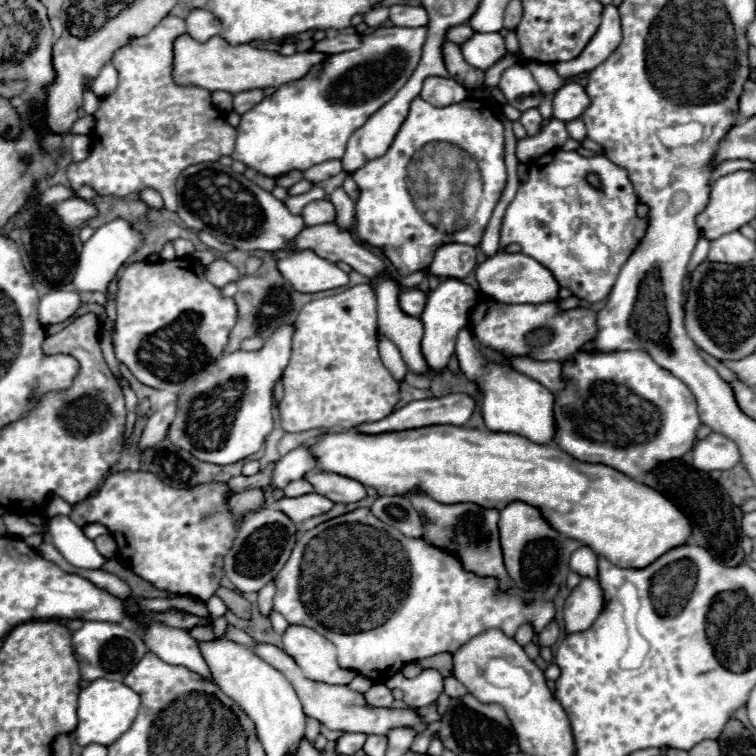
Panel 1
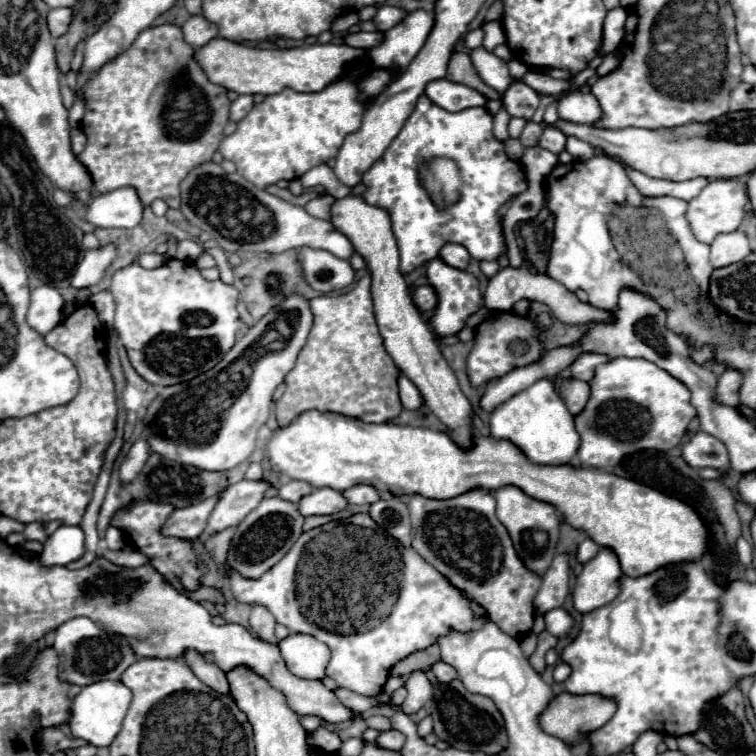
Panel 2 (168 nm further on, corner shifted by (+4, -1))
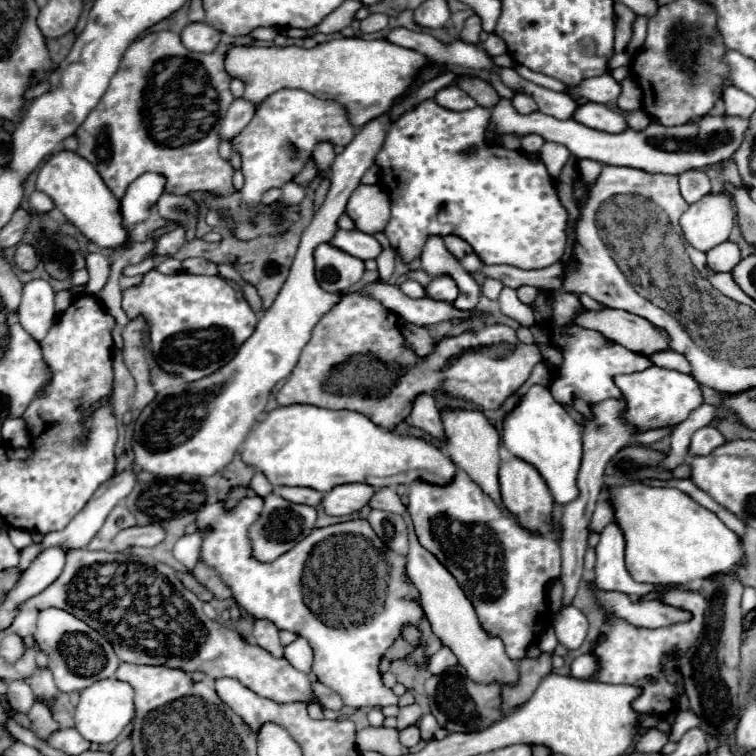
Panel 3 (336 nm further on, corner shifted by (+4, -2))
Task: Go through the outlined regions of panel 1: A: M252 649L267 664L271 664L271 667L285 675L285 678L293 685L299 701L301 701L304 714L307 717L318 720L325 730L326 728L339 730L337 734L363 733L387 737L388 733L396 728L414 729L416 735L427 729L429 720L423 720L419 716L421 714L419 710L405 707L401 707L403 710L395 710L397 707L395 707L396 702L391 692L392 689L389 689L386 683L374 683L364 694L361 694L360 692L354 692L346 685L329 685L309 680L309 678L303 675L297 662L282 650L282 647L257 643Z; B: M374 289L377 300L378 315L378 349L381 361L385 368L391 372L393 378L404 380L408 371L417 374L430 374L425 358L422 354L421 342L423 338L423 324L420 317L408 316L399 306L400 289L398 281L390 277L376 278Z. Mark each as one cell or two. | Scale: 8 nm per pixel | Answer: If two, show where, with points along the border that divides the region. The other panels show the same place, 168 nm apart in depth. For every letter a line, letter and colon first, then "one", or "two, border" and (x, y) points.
A: two, border (364, 694), (364, 699), (373, 706), (394, 706)
B: two, border (378, 333), (383, 333), (394, 344), (408, 370)

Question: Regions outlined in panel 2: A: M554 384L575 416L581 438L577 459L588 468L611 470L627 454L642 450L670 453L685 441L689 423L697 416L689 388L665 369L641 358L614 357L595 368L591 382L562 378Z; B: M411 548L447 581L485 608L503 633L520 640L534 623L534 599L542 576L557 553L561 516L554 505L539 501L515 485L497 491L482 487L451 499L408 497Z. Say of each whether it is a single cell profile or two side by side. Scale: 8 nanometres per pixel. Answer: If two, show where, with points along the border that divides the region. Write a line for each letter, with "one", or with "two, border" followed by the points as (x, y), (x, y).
A: two, border (588, 382), (590, 396), (587, 399), (586, 405), (575, 416)
B: two, border (494, 492), (495, 516), (506, 528), (515, 554), (530, 571), (541, 576)

